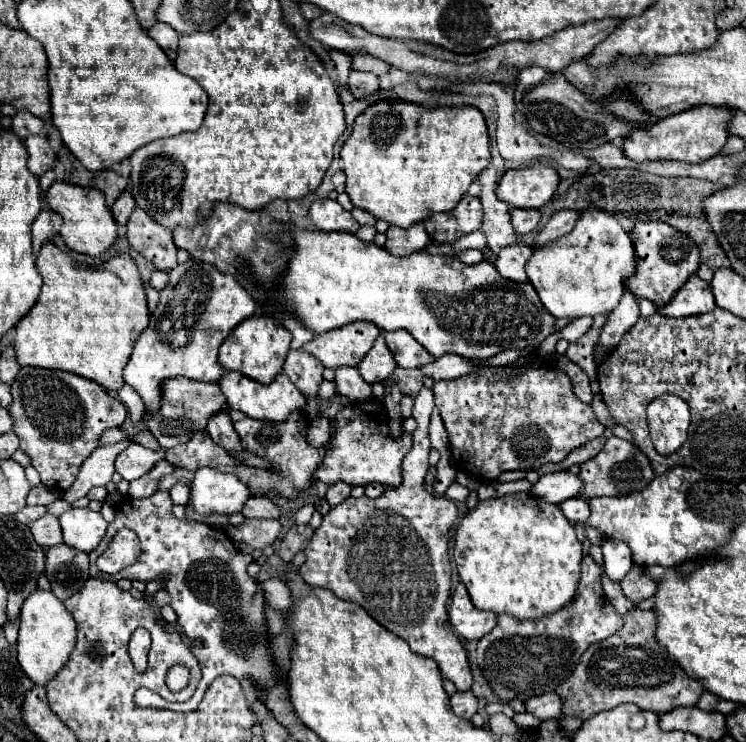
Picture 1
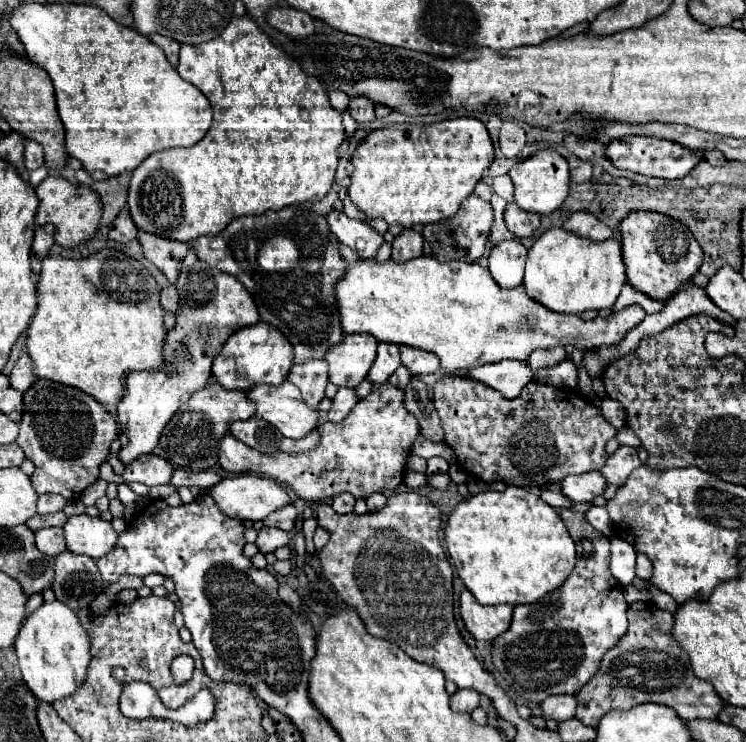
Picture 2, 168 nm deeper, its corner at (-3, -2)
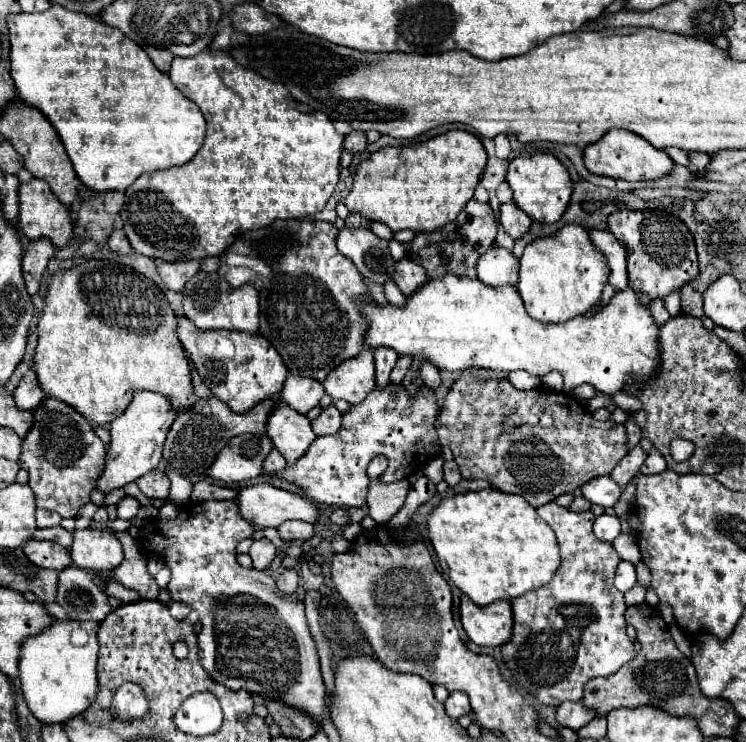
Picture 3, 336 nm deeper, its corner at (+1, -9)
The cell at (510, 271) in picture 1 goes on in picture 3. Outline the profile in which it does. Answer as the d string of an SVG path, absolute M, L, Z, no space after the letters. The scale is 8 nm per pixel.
M493 246L477 262L477 278L493 288L517 286L519 280L519 258L507 250Z

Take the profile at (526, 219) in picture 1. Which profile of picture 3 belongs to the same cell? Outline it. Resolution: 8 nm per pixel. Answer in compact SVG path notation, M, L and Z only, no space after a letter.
M507 202L501 206L499 222L505 228L505 232L515 240L519 240L531 226L531 218L521 208L517 208L513 202Z

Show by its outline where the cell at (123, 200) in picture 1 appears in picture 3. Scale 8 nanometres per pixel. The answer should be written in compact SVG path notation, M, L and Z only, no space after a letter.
M113 230L113 234L111 234L109 240L107 240L107 246L109 246L113 252L119 252L119 254L129 254L129 252L131 252L131 244L129 244L129 240L125 238L125 232L123 232L123 230Z

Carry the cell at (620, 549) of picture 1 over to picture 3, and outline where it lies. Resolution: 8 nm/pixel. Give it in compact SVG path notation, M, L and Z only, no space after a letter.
M621 562L617 566L617 572L615 572L615 588L619 592L627 592L629 588L633 588L637 582L635 578L635 566L631 562Z

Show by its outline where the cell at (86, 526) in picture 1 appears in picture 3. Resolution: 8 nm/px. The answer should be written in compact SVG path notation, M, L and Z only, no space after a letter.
M75 530L73 532L73 546L71 546L71 560L77 568L85 570L113 570L123 562L121 542L107 530Z

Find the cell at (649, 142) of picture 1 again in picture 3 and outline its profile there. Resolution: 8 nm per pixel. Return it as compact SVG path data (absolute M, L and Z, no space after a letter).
M611 130L611 134L605 134L601 142L589 144L583 150L585 166L599 176L611 176L621 180L659 180L667 176L673 170L673 160L665 154L665 150L659 150L645 142L645 138L637 138L637 134L629 134L625 130Z

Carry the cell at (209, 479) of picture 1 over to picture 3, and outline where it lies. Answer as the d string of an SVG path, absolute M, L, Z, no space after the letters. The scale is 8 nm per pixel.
M271 484L243 486L237 494L239 514L257 528L277 528L285 520L315 522L319 516L317 506L293 492L275 488Z

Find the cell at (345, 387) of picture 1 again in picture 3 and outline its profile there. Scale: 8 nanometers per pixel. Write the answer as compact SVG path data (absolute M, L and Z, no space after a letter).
M331 404L327 408L323 408L321 416L317 420L313 420L313 430L317 436L325 436L325 434L333 434L341 428L341 412Z

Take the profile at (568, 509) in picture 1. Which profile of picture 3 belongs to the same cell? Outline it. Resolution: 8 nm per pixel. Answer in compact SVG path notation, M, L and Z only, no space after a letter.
M601 514L599 518L595 518L593 524L593 532L599 540L603 542L613 542L619 534L621 534L621 522L617 516L611 514Z

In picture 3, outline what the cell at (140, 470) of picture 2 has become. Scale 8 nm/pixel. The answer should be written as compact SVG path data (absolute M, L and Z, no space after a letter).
M151 470L149 474L143 474L137 478L137 486L147 498L167 498L169 496L169 478L161 470Z

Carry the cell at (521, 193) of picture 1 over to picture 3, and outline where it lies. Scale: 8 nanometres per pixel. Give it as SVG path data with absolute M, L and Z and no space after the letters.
M545 152L521 154L513 158L507 170L507 182L513 190L515 204L523 212L537 222L549 222L549 224L557 222L563 216L573 192L573 182L569 178L567 168L553 154L545 154Z

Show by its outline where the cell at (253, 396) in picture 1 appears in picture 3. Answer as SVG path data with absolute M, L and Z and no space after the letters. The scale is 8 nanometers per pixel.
M277 400L265 428L275 448L287 458L287 464L293 464L297 458L301 458L309 444L317 438L311 428L311 420L283 400Z

